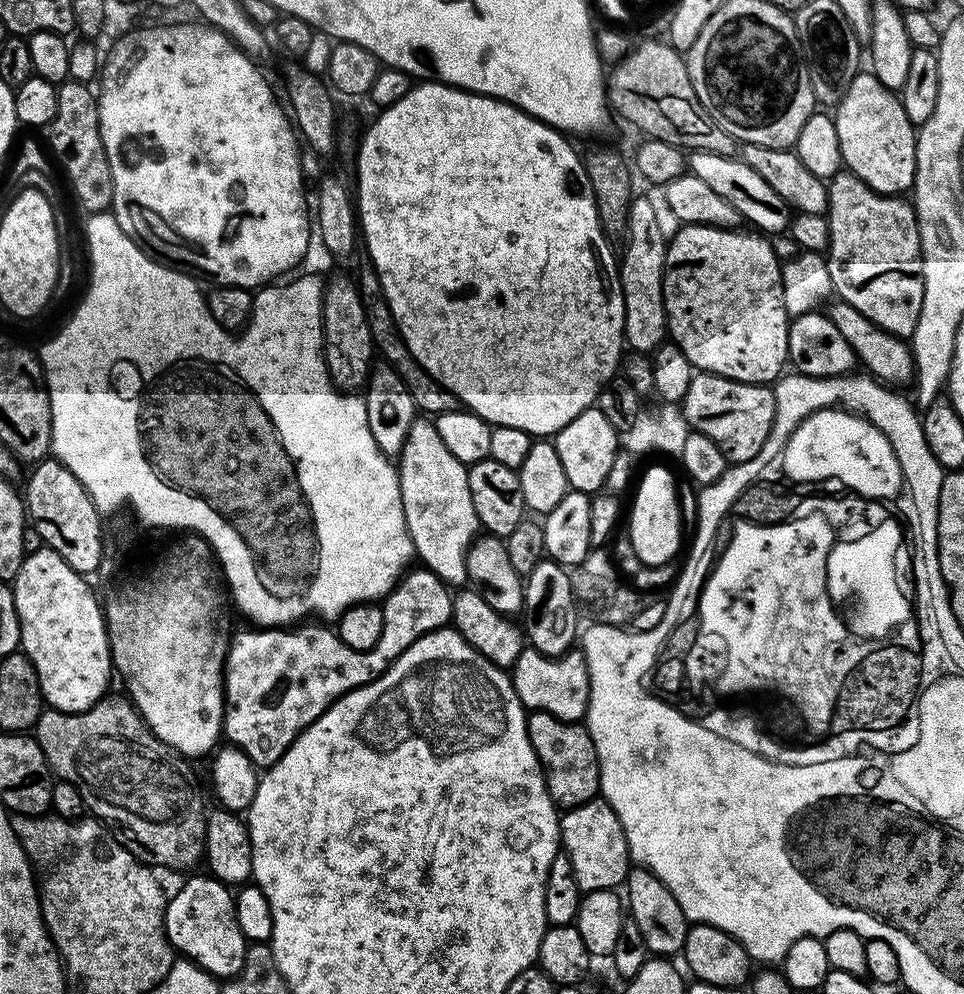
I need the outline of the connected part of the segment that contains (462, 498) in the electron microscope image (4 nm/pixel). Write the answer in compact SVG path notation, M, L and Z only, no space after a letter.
M418 418L410 426L410 434L406 434L406 442L398 457L398 471L402 510L419 563L429 572L433 572L438 579L443 580L445 584L463 585L468 580L468 548L481 531L480 519L478 514L474 514L474 502L470 499L470 482L466 465L458 462L458 458L454 458L454 454L446 450L446 442L442 442L442 437L439 436L436 425L431 419Z

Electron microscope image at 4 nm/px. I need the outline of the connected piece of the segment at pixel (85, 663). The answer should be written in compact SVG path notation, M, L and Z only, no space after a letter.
M40 546L37 552L29 551L27 555L25 555L24 565L22 566L22 570L17 574L14 587L12 588L12 597L16 599L16 609L18 610L18 618L20 619L20 648L24 655L30 658L30 662L38 674L38 682L44 695L45 705L47 705L48 708L56 708L60 712L85 712L86 710L90 710L109 691L108 683L111 682L112 676L114 680L112 648L108 645L106 612L102 604L96 601L95 594L88 589L88 584L84 580L87 579L85 579L81 573L75 572L54 549L47 546Z

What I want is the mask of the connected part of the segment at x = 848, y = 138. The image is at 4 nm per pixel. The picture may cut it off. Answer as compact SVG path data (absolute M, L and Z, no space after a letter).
M861 71L835 105L836 137L840 140L843 163L852 167L851 175L876 192L904 194L916 182L918 128L906 114L903 103L892 96L895 95L871 71Z

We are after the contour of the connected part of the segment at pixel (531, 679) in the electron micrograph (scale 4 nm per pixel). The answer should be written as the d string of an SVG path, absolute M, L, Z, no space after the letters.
M528 646L518 654L516 663L510 668L510 675L514 690L525 709L554 714L554 718L573 722L583 721L587 717L590 678L583 651L573 650L564 656L547 656L537 648Z

